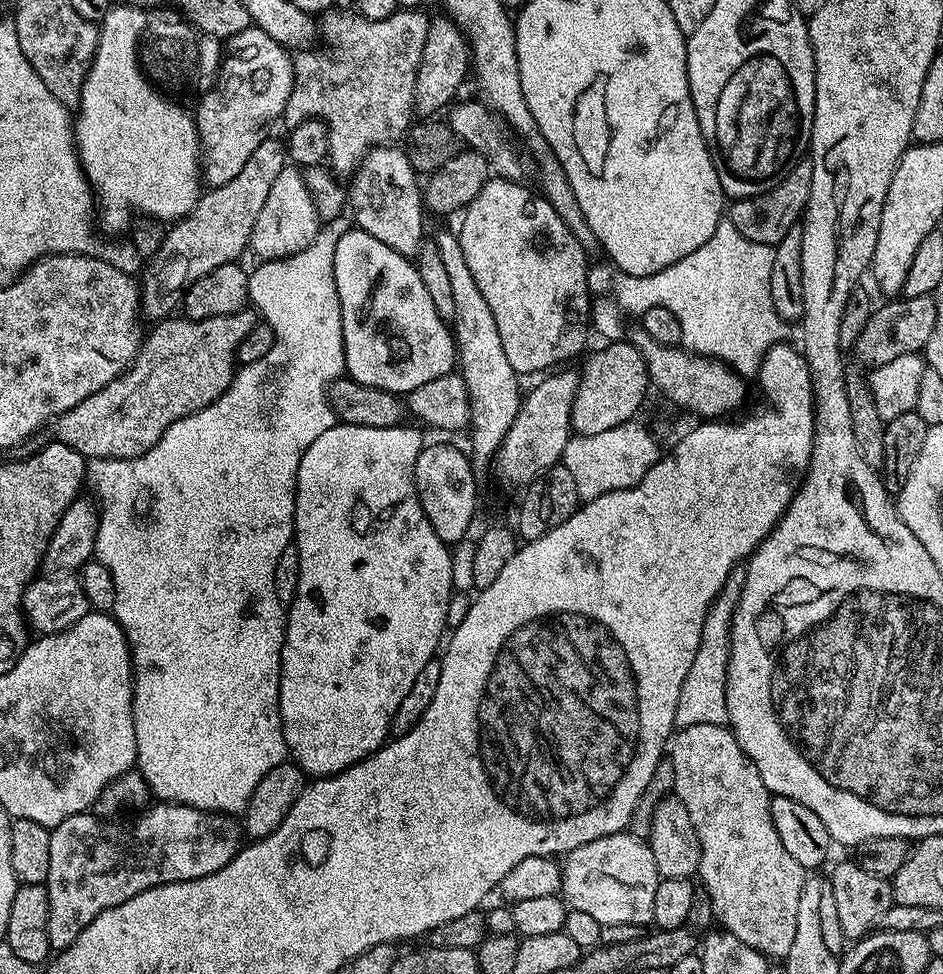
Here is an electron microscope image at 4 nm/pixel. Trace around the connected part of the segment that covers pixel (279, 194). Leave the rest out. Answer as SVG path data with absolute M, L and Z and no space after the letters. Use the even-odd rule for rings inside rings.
M286 164L275 178L269 197L258 214L251 234L250 248L265 260L279 260L282 257L300 253L317 236L322 221L314 206L313 196L304 182L303 173L292 164Z

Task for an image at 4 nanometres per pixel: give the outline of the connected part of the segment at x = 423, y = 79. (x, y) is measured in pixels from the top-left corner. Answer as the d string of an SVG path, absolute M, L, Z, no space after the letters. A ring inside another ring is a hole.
M439 15L429 19L426 46L422 46L422 58L414 82L414 108L424 118L435 117L439 108L447 109L460 96L460 87L470 76L470 49L464 32L447 15Z

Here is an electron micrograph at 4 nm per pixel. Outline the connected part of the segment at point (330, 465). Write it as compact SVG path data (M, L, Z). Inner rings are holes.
M337 422L310 445L306 454L302 454L302 462L298 466L294 543L300 559L300 573L298 590L292 603L286 608L288 625L280 663L280 717L288 756L312 778L338 774L358 761L365 760L386 743L392 730L392 719L398 710L398 702L406 698L410 686L414 686L414 678L418 678L422 666L426 666L426 662L430 662L437 655L446 636L444 623L448 620L448 603L452 600L452 556L448 553L451 552L449 545L443 544L438 534L434 534L434 526L430 526L430 518L426 518L422 510L422 502L416 489L414 466L418 462L418 454L426 447L426 439L419 432L419 427L408 427L379 428Z

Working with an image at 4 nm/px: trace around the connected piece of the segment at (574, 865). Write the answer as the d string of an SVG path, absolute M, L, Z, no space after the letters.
M625 830L610 834L606 838L594 838L594 842L586 842L586 846L578 846L574 851L567 853L563 857L560 870L560 892L569 909L590 914L601 926L648 926L654 918L654 890L658 890L661 879L658 866L654 866L654 854L647 839L634 836L631 831Z

